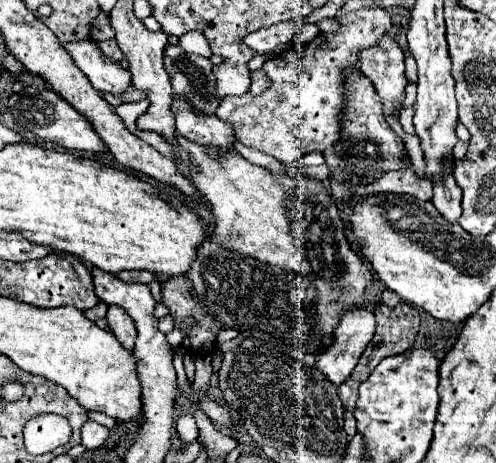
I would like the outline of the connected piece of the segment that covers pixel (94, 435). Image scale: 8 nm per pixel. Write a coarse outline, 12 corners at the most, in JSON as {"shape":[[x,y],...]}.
{"shape":[[87,421],[81,427],[81,443],[99,447],[107,441],[107,429]]}

